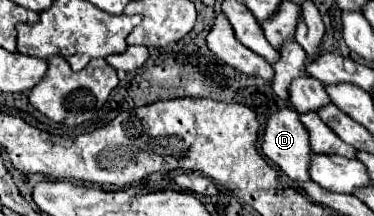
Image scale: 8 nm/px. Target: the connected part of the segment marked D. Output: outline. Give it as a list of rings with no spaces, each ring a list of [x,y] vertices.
[[[289,106],[267,118],[261,138],[261,152],[291,180],[309,180],[309,138],[299,122],[299,114]]]

